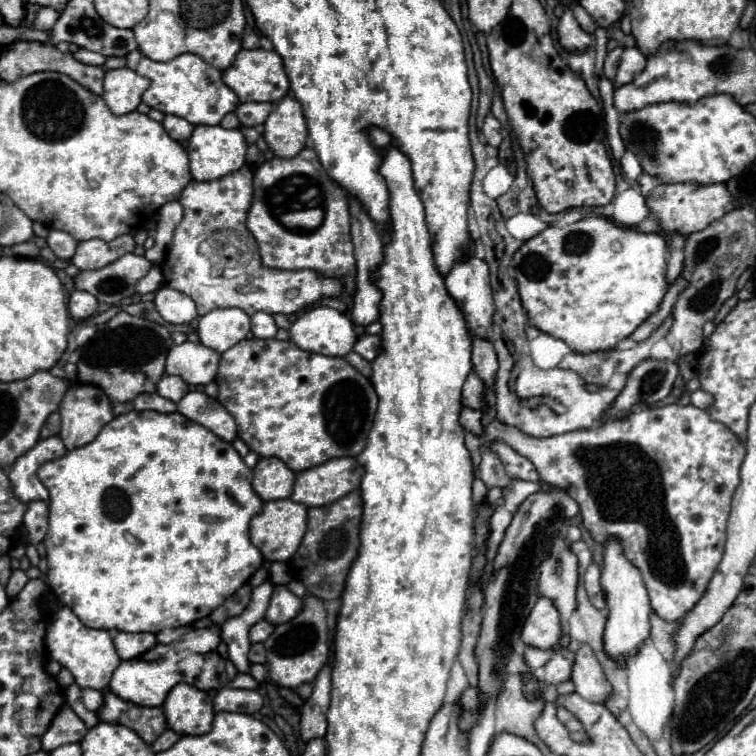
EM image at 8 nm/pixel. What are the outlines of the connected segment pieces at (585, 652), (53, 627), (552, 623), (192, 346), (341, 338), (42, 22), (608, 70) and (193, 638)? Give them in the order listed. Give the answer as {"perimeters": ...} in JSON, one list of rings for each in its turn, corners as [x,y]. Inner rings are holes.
{"perimeters":[[[[583,644],[575,654],[571,680],[575,684],[575,692],[589,702],[605,702],[613,690],[589,644]]],[[[63,606],[49,622],[47,636],[45,636],[47,650],[53,660],[57,660],[63,668],[67,668],[75,682],[81,688],[95,688],[95,690],[107,690],[109,680],[115,672],[115,668],[121,664],[121,658],[113,646],[111,634],[107,630],[93,630],[87,628],[67,606]]],[[[541,596],[521,630],[521,640],[527,646],[547,650],[555,648],[559,644],[559,638],[561,638],[559,610],[555,608],[553,600]]],[[[183,342],[169,350],[165,372],[181,376],[193,386],[201,386],[215,380],[219,360],[221,354],[209,350],[201,342]]],[[[329,306],[303,312],[289,328],[289,334],[301,350],[325,356],[345,356],[357,342],[351,318]]],[[[41,8],[39,14],[37,14],[35,24],[37,24],[37,28],[41,28],[41,30],[49,30],[49,28],[57,22],[57,18],[59,18],[57,10],[53,10],[53,8]]],[[[613,48],[607,58],[605,58],[605,76],[609,80],[615,78],[615,72],[617,72],[617,64],[619,64],[619,48]]],[[[211,626],[211,628],[193,630],[193,632],[185,634],[177,644],[173,644],[173,648],[175,650],[189,650],[195,654],[207,654],[207,652],[213,652],[219,642],[221,642],[219,626]]]]}

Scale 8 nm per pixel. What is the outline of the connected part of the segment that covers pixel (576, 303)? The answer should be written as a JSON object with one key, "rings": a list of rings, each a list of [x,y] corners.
{"rings":[[[605,216],[583,218],[575,224],[555,228],[549,226],[535,238],[527,240],[513,256],[517,270],[517,288],[527,310],[529,324],[553,338],[563,340],[573,352],[591,354],[613,350],[633,330],[657,312],[667,292],[667,240],[659,232],[641,232],[637,228],[621,228]]]}

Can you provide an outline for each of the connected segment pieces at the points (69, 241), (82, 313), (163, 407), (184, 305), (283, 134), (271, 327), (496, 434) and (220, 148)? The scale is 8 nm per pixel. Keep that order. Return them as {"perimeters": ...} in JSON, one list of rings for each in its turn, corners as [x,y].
{"perimeters":[[[[51,230],[47,236],[47,244],[57,258],[65,258],[65,260],[69,260],[77,248],[77,240],[63,230]]],[[[73,290],[69,296],[69,314],[73,320],[87,320],[97,312],[97,298],[85,290]]],[[[153,392],[153,394],[139,394],[133,400],[133,408],[135,410],[155,410],[155,412],[175,412],[177,404]]],[[[169,286],[157,290],[155,306],[157,312],[163,316],[163,320],[171,324],[189,324],[193,318],[197,318],[195,302],[187,294],[173,290]]],[[[285,96],[281,102],[277,102],[275,110],[265,120],[263,136],[277,156],[297,156],[307,142],[307,122],[301,104],[291,96]]],[[[255,312],[251,316],[251,332],[257,336],[257,338],[275,338],[277,334],[277,324],[273,320],[271,314],[267,312]]],[[[667,404],[667,406],[661,406],[661,408],[641,408],[641,410],[633,412],[633,414],[629,414],[627,418],[609,420],[609,422],[597,426],[597,428],[591,428],[591,430],[575,430],[575,432],[567,432],[567,434],[551,436],[551,438],[531,438],[531,436],[511,428],[511,426],[501,424],[499,420],[493,420],[487,428],[483,428],[481,426],[481,412],[479,410],[469,410],[469,408],[461,408],[459,424],[463,426],[463,430],[469,430],[469,432],[473,432],[477,436],[487,438],[487,440],[503,440],[505,444],[509,444],[511,448],[515,448],[519,454],[527,456],[535,464],[535,468],[537,468],[543,482],[567,490],[579,502],[583,524],[599,544],[605,544],[605,540],[609,536],[613,536],[613,534],[619,536],[621,542],[623,542],[627,558],[643,572],[643,580],[645,580],[645,586],[647,586],[647,592],[649,592],[649,598],[651,598],[651,608],[655,610],[655,614],[659,618],[663,618],[667,622],[683,618],[699,602],[701,594],[705,594],[705,586],[709,584],[709,578],[715,574],[715,570],[717,570],[717,566],[719,566],[719,562],[723,558],[723,548],[725,548],[725,538],[727,538],[727,534],[725,534],[727,532],[727,518],[729,518],[729,510],[731,510],[731,498],[733,498],[735,488],[739,486],[739,468],[741,468],[743,458],[745,458],[745,444],[725,424],[713,420],[707,410],[695,408],[693,404],[687,404],[687,406]]],[[[197,126],[187,140],[187,154],[191,164],[191,174],[195,180],[217,180],[223,178],[235,170],[239,170],[245,164],[245,150],[247,142],[239,128],[227,130],[223,126]]]]}

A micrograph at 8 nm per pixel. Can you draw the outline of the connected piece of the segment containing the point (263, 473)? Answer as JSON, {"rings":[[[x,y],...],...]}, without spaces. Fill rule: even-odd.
{"rings":[[[259,458],[253,468],[253,490],[265,500],[289,498],[295,484],[295,472],[279,458]]]}

